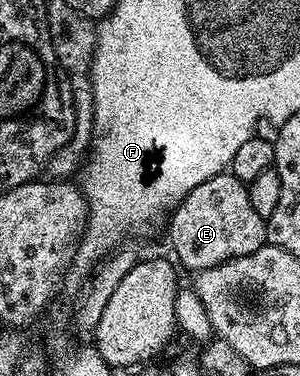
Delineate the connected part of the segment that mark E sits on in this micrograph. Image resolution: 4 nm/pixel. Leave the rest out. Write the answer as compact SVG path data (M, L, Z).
M231 172L210 176L206 184L198 184L171 211L167 222L175 261L191 272L209 270L238 256L250 256L250 252L258 252L266 245L268 237L266 220L254 212L246 183Z

